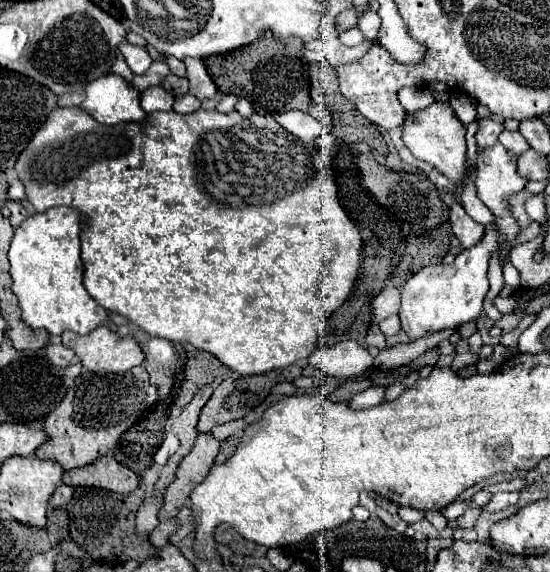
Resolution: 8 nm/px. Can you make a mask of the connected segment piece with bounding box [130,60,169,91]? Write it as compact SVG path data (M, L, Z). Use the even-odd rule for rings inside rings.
M162 60L154 61L145 74L135 75L130 84L137 90L144 91L150 86L160 85L167 75L169 75L168 65Z

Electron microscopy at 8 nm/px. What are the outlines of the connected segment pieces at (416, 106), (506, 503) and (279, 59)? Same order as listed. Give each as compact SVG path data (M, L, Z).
M414 86L412 88L402 88L398 92L398 98L408 114L424 109L434 102L434 96L426 88L414 88Z
M498 492L490 498L490 502L486 504L486 512L498 512L498 510L506 510L510 506L514 506L518 502L518 492Z
M260 36L252 44L238 48L228 54L208 56L204 64L208 74L216 82L222 94L234 94L246 98L258 114L280 114L288 110L304 110L312 116L320 116L322 106L318 106L310 96L310 66L302 54L304 42L298 38L280 40L276 36Z

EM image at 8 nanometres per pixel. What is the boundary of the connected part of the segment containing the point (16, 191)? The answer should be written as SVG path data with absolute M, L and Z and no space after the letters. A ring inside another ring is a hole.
M16 178L16 180L12 180L10 182L10 190L8 190L8 196L10 196L10 200L14 200L14 202L24 202L24 184Z

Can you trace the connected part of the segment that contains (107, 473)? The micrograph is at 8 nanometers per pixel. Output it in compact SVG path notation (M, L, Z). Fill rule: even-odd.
M104 456L104 458L96 460L94 464L66 472L64 484L92 486L92 488L118 492L118 494L130 494L138 486L138 476L130 468L118 464L112 456Z

